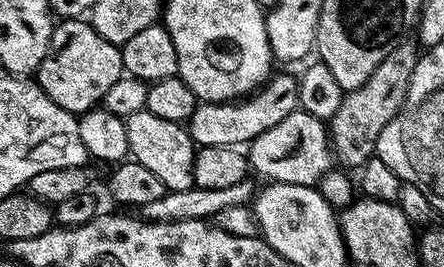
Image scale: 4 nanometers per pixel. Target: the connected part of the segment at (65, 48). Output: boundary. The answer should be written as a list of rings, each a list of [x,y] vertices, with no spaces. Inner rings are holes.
[[[61,19],[53,26],[47,55],[37,68],[35,80],[56,105],[68,113],[80,115],[98,108],[104,102],[107,91],[111,91],[122,75],[123,59],[118,46],[107,43],[107,39],[103,39],[88,20]]]

